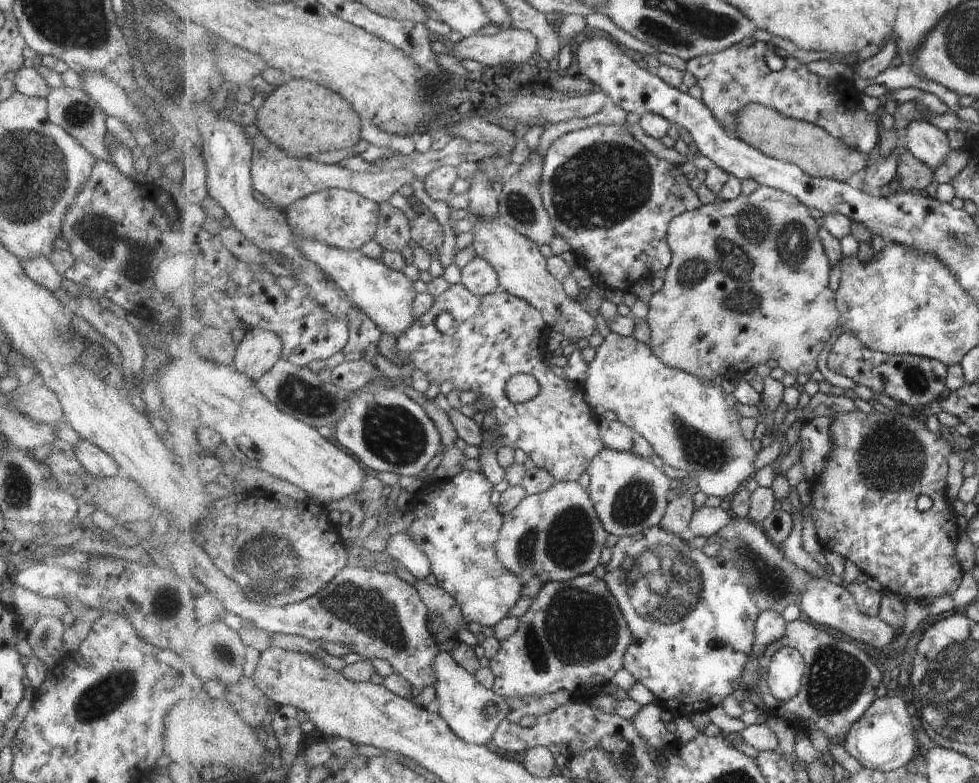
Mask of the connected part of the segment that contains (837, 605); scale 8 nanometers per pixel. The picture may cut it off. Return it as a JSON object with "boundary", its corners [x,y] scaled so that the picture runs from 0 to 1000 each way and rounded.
{"boundary":[[[831,734],[826,743],[816,777],[820,788],[837,797],[844,797],[853,805],[858,805],[865,814],[871,815],[877,824],[888,822],[892,828],[906,828],[916,814],[916,807],[908,799],[899,787],[888,787],[878,780],[874,773],[874,764],[865,750],[851,746],[846,739],[836,739]]]}

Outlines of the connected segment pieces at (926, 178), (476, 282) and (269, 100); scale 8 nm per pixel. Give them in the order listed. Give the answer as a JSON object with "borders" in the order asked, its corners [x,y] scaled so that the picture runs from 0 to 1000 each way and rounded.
{"borders":[[[[926,189],[918,198],[915,230],[926,245],[933,243],[941,245],[953,235],[955,230],[953,218]]],[[[485,327],[472,342],[472,363],[483,375],[491,378],[507,374],[513,365],[508,346],[489,327]]],[[[296,100],[289,109],[282,111],[277,120],[273,121],[269,134],[263,139],[261,160],[277,185],[289,190],[297,201],[318,202],[320,197],[324,198],[334,192],[350,192],[356,188],[364,190],[371,178],[369,149],[360,133],[336,111],[316,101]]]]}

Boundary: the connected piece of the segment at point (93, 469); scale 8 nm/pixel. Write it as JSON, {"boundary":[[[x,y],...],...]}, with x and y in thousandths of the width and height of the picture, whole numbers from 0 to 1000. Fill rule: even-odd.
{"boundary":[[[81,562],[76,570],[76,579],[85,598],[100,609],[114,609],[121,605],[120,591],[99,570]]]}

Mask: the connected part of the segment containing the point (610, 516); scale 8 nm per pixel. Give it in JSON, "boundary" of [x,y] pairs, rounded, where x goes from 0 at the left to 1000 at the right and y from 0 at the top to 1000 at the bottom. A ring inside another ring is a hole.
{"boundary":[[[618,571],[602,596],[603,618],[600,622],[610,656],[622,682],[632,688],[649,685],[658,677],[673,672],[681,654],[685,610],[677,598],[667,595],[664,587],[640,576],[629,576]]]}

